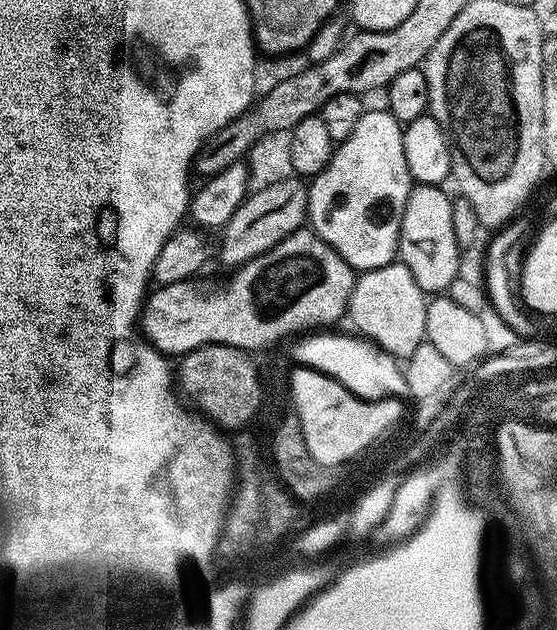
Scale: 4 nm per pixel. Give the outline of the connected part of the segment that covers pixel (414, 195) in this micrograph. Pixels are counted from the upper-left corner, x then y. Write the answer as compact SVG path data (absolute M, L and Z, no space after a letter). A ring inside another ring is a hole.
M418 184L411 189L408 196L408 204L404 208L404 216L402 217L402 231L398 237L398 253L402 265L408 268L408 272L412 272L412 280L416 280L416 284L420 284L422 293L427 296L438 296L446 292L452 280L458 277L458 259L460 249L457 244L456 235L452 228L452 202L451 195L446 195L442 191L441 185L428 186Z

